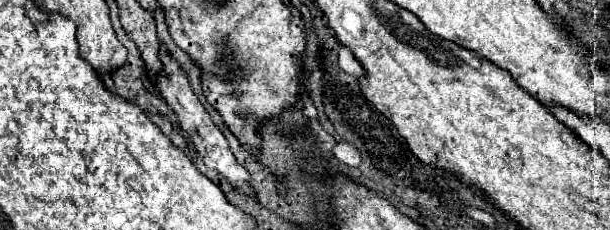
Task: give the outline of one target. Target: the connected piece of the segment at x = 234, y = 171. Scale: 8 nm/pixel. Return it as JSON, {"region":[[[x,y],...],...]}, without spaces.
{"region":[[[161,42],[161,46],[159,46],[159,60],[161,60],[163,68],[153,76],[153,78],[155,78],[155,86],[157,86],[157,90],[161,92],[161,96],[165,98],[165,102],[167,102],[167,104],[173,108],[173,112],[179,116],[181,128],[191,136],[191,140],[193,140],[197,152],[203,156],[205,166],[211,168],[211,170],[217,170],[219,174],[223,174],[223,176],[225,176],[235,188],[239,188],[241,192],[255,196],[253,188],[249,186],[249,174],[247,174],[247,170],[245,170],[241,164],[237,164],[235,156],[233,156],[231,150],[229,150],[229,142],[225,140],[225,136],[221,134],[221,130],[213,124],[211,116],[207,114],[207,110],[205,110],[203,104],[199,102],[199,98],[193,94],[193,88],[191,88],[191,82],[189,82],[187,72],[185,72],[183,66],[167,52],[167,48],[165,48],[163,42]]]}

